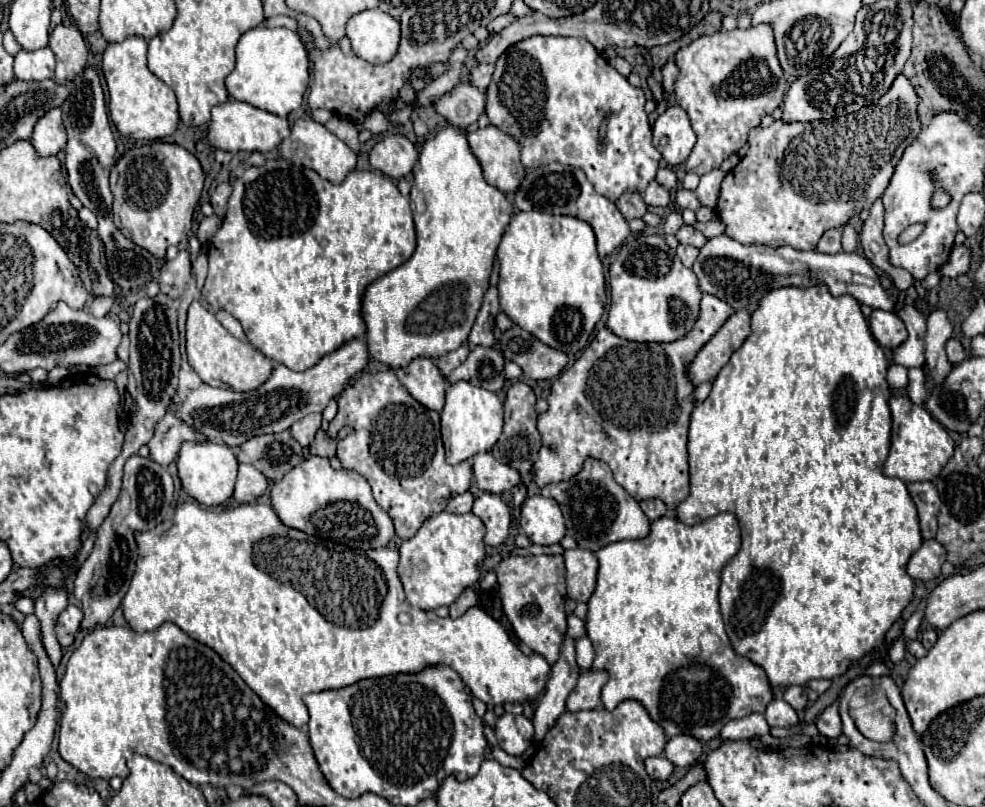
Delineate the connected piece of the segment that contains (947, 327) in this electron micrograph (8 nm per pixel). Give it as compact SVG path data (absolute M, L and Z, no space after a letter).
M936 308L928 314L928 330L926 330L926 362L932 368L932 382L942 382L946 374L952 370L952 364L946 358L944 344L954 332L954 322L946 314L946 310Z

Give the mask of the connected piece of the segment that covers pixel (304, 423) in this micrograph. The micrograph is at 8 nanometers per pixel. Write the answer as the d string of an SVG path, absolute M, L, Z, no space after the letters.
M308 414L304 416L302 420L294 422L290 426L290 432L292 432L292 438L302 446L302 448L308 448L316 430L320 428L320 422L322 422L322 416L320 414Z

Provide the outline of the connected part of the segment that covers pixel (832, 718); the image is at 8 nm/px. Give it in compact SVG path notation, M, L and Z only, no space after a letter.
M838 698L822 712L816 726L818 726L818 732L824 734L826 738L838 738L842 734L842 724L838 716Z

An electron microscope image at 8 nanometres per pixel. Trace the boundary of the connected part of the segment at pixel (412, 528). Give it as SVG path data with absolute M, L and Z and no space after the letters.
M394 370L358 374L354 382L342 390L336 402L338 414L330 422L326 434L338 440L342 428L354 430L354 434L346 438L350 446L360 444L360 462L342 466L358 470L368 478L374 498L390 514L398 538L412 538L424 520L428 520L434 512L442 512L454 490L460 488L458 480L462 480L462 492L470 488L472 466L468 462L450 466L444 460L440 414L422 408L422 404L416 402L400 384Z

